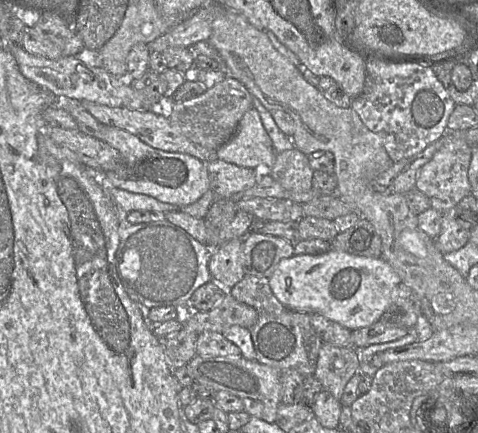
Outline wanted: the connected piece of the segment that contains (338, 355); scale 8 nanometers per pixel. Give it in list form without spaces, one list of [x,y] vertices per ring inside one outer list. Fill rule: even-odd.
[[[321,344],[314,376],[322,388],[341,399],[347,382],[359,373],[359,351],[353,346]]]

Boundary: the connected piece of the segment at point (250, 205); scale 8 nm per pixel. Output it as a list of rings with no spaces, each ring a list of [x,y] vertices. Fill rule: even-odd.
[[[251,197],[237,202],[245,212],[263,221],[299,221],[302,204],[287,199]]]

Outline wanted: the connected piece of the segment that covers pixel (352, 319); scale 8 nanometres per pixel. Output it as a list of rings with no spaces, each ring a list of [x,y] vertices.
[[[334,248],[323,254],[293,255],[282,259],[269,277],[273,294],[286,308],[297,312],[321,314],[351,331],[379,321],[400,284],[400,277],[382,257],[356,256]]]

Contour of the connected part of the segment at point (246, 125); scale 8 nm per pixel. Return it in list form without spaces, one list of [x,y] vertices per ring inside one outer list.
[[[253,107],[244,114],[231,139],[217,150],[218,159],[256,171],[269,171],[276,155],[273,142]]]

